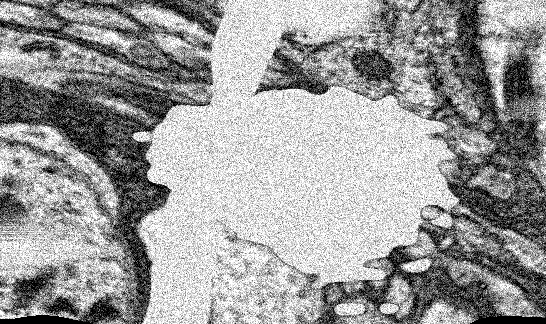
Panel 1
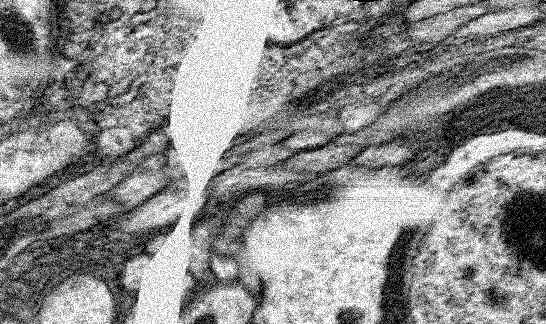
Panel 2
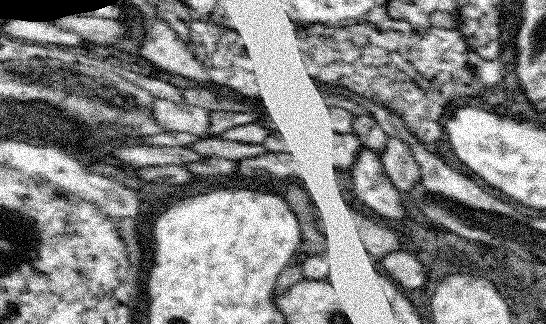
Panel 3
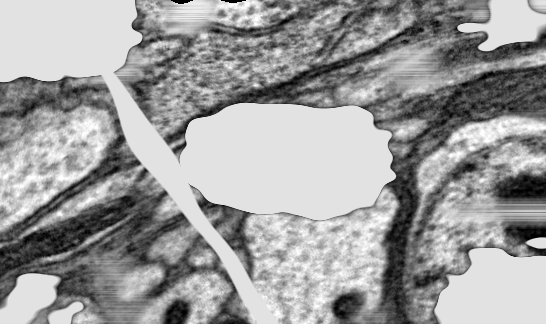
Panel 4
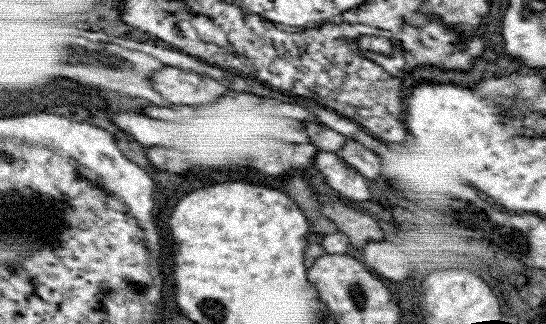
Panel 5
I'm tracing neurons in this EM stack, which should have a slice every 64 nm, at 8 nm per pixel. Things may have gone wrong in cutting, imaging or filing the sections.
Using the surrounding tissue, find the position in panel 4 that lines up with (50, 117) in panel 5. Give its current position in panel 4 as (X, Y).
(506, 115)

